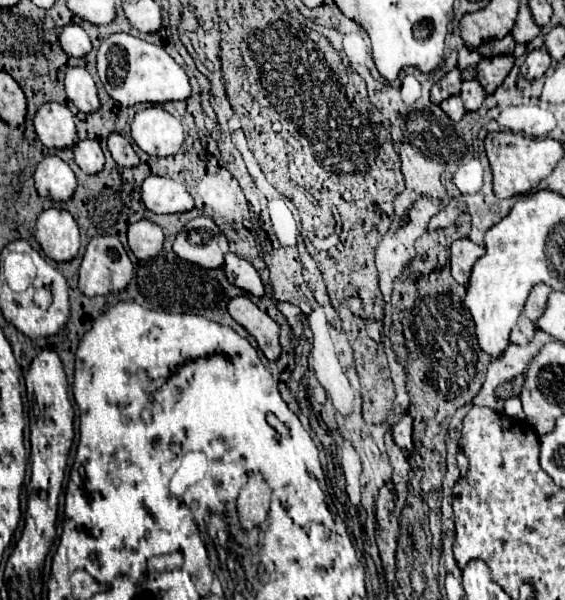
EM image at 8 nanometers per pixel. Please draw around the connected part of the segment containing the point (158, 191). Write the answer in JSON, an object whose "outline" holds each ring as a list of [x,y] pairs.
{"outline":[[[149,176],[141,186],[143,204],[155,214],[177,214],[193,210],[193,196],[183,184],[167,176]]]}

